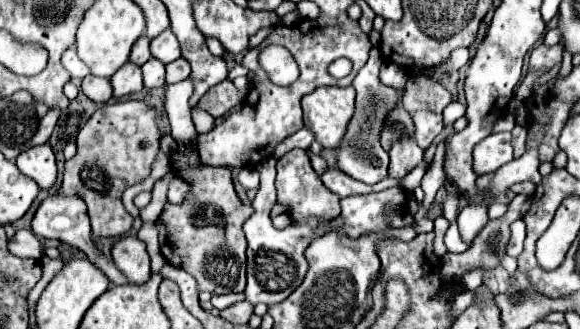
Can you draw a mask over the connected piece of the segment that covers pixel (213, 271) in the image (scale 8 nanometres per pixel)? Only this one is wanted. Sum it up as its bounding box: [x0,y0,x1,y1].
[155,148,253,292]

